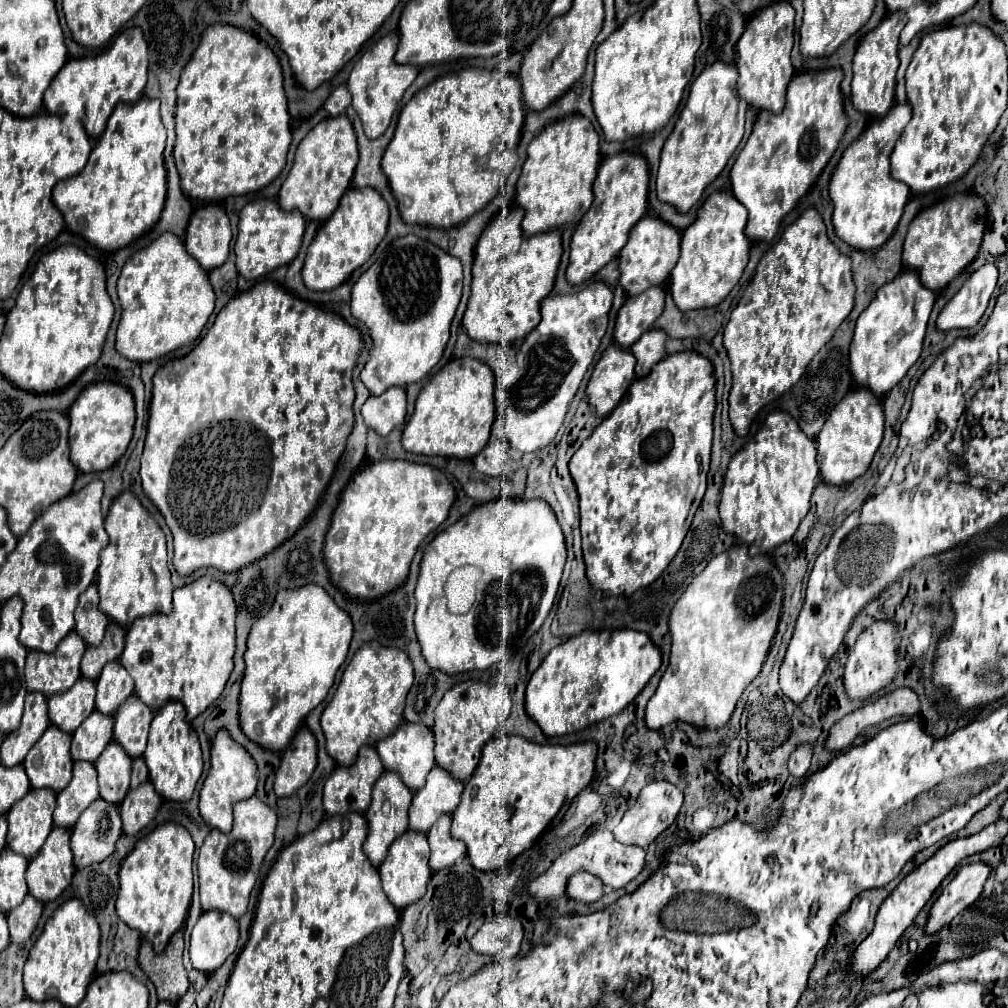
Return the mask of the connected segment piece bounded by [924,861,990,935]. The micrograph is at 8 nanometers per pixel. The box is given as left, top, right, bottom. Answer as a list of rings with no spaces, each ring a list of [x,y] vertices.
[[[982,861],[964,865],[944,887],[938,899],[928,909],[928,921],[924,927],[924,935],[932,935],[940,931],[946,923],[950,923],[962,909],[972,905],[980,893],[982,885],[990,875],[990,867]]]

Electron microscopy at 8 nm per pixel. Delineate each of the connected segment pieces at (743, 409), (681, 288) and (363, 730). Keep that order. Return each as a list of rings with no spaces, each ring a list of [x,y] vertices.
[[[806,209],[792,225],[786,227],[772,251],[768,251],[756,267],[756,275],[746,287],[740,303],[730,315],[724,329],[724,347],[732,363],[730,389],[730,423],[736,435],[748,433],[754,415],[786,393],[804,375],[812,357],[832,339],[834,331],[850,315],[854,307],[854,281],[850,259],[842,255],[826,235],[826,227],[816,209]]]
[[[716,191],[704,201],[696,221],[682,233],[682,253],[670,275],[670,291],[678,309],[714,307],[740,281],[750,251],[750,241],[744,235],[746,215],[746,207],[730,191]]]
[[[376,641],[362,645],[342,681],[326,705],[320,723],[326,737],[326,751],[338,765],[352,765],[362,745],[376,745],[386,735],[398,729],[406,705],[406,695],[412,687],[412,663],[402,649],[388,649]]]

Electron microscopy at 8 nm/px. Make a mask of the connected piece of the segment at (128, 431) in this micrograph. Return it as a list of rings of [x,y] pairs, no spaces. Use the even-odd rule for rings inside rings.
[[[118,383],[88,385],[68,411],[70,417],[70,459],[82,473],[110,469],[126,451],[134,431],[134,397]]]

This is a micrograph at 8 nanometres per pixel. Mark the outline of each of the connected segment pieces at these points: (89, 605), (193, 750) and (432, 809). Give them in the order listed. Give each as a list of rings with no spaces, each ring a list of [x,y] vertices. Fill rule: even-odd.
[[[94,583],[80,595],[74,617],[76,617],[74,631],[84,639],[84,643],[98,645],[104,637],[108,617],[98,609],[98,589]]]
[[[168,701],[154,715],[148,735],[148,747],[144,751],[144,761],[150,769],[150,781],[162,797],[178,803],[192,799],[196,783],[202,775],[202,751],[196,731],[188,723],[184,705],[180,701]]]
[[[434,767],[428,773],[426,785],[414,793],[410,805],[410,831],[428,833],[440,815],[452,815],[460,803],[464,783],[450,777],[444,769]]]

